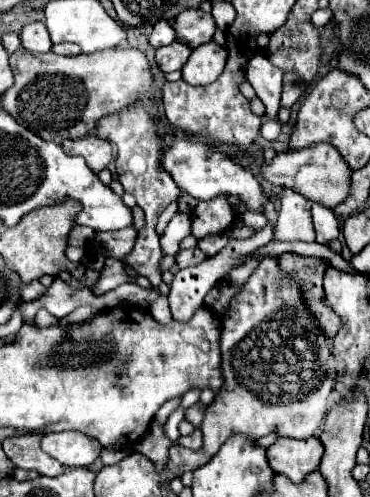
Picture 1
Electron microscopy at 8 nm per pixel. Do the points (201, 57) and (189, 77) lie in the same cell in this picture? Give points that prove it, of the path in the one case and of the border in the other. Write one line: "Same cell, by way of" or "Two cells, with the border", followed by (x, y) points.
Same cell, by way of (191, 66)

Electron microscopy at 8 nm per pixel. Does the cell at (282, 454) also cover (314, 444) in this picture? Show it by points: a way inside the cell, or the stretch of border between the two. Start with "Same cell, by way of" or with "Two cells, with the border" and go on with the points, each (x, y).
Same cell, by way of (285, 455)

